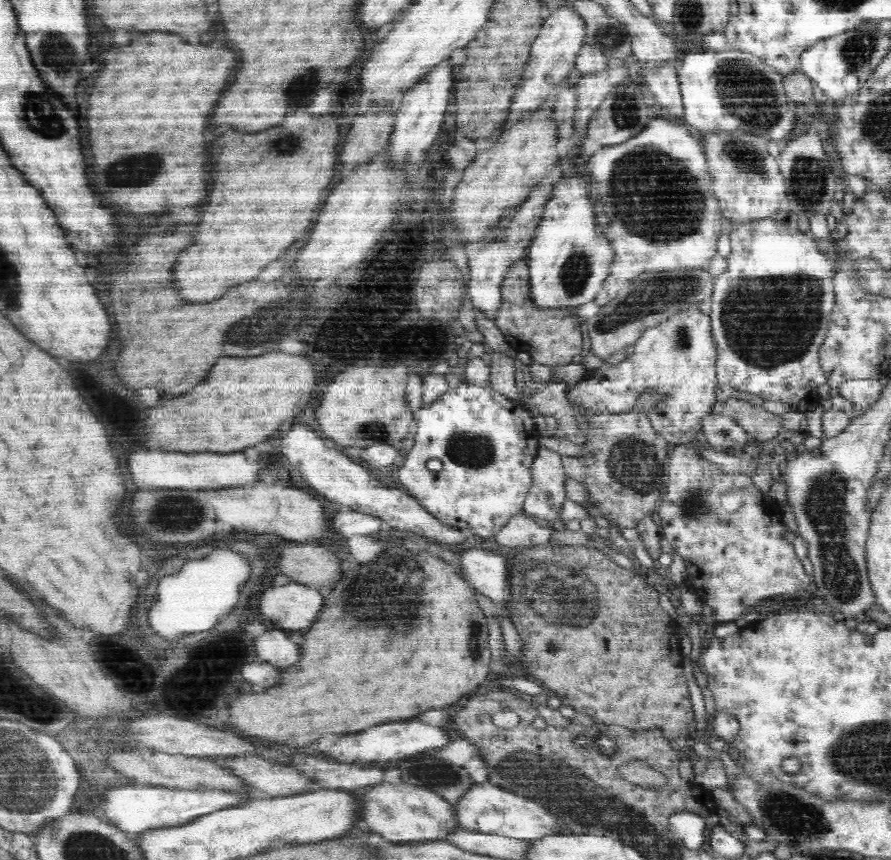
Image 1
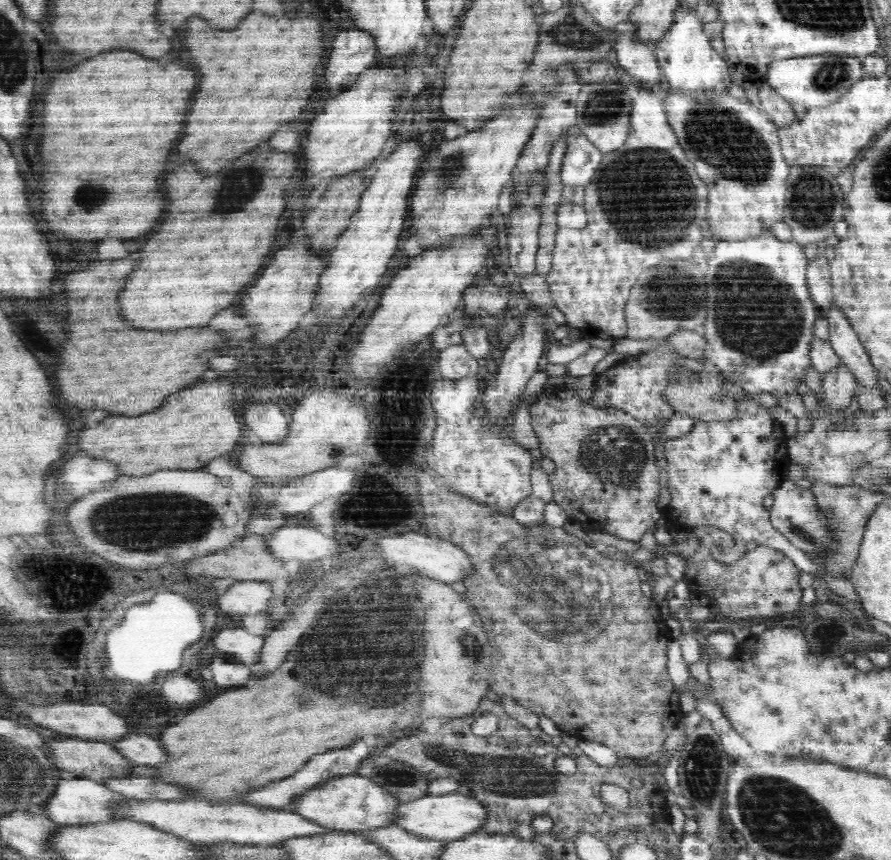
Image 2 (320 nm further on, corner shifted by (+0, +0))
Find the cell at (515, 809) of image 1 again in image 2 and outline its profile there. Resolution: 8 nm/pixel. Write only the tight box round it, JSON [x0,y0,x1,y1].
[394,791,486,842]

